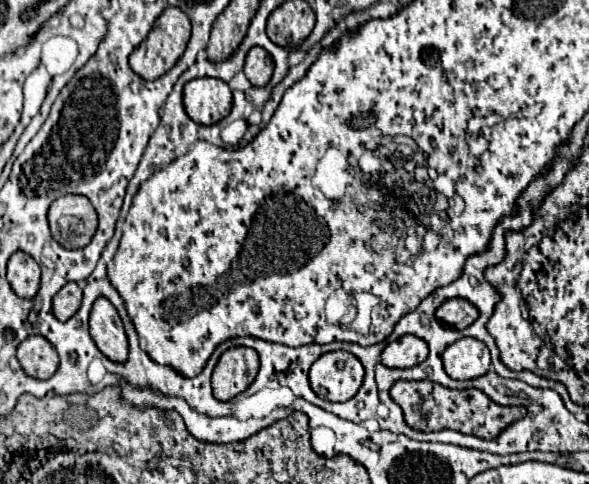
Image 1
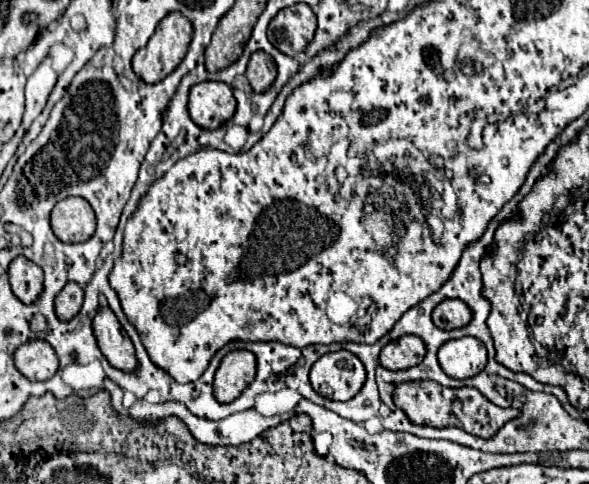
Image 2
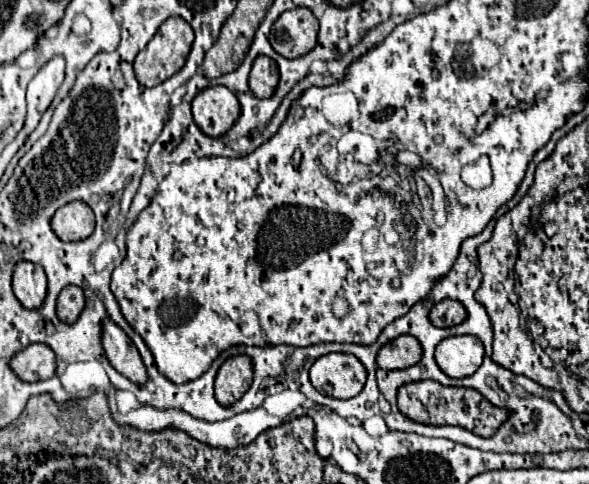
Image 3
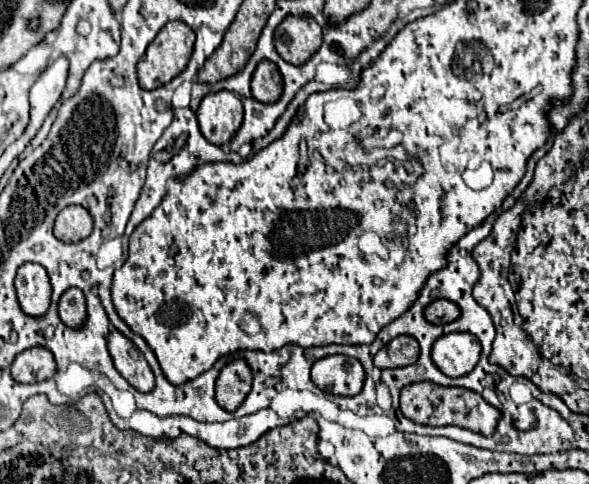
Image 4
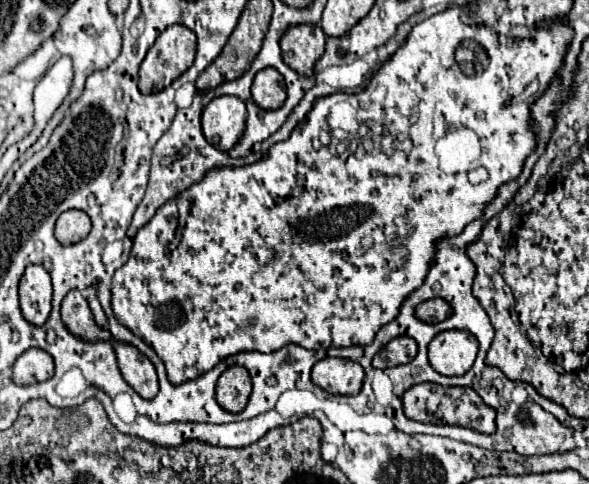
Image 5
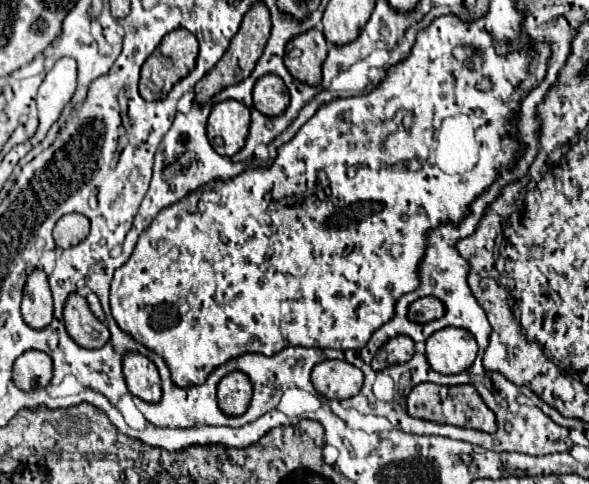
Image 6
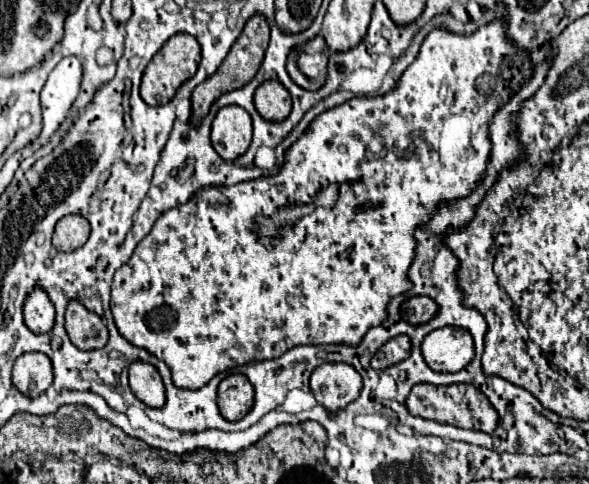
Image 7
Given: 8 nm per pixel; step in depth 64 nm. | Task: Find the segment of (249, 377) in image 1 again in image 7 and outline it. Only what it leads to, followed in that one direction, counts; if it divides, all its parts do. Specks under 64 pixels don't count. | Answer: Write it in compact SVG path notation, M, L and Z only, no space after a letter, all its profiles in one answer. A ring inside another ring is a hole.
M230 374L218 386L220 414L234 422L244 418L254 404L254 388L244 374Z

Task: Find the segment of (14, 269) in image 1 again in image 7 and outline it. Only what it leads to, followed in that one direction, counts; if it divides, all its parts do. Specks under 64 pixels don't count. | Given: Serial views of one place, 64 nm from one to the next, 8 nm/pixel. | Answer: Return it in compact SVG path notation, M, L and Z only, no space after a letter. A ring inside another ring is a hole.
M36 288L24 304L24 324L34 334L48 334L54 328L54 306L48 294Z

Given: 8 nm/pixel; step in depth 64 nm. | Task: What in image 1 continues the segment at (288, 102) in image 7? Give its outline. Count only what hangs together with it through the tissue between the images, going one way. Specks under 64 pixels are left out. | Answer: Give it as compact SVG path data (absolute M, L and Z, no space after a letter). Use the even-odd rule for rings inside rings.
M252 48L246 56L246 64L244 64L244 74L250 80L252 86L262 88L270 82L274 72L274 60L268 52L264 52L264 48Z

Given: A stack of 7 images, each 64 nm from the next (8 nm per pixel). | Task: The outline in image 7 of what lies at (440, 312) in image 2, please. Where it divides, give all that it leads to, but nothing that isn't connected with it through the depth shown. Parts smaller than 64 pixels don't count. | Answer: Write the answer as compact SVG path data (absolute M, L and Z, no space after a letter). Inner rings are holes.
M412 296L400 306L400 314L410 324L424 324L436 314L438 306L428 296Z

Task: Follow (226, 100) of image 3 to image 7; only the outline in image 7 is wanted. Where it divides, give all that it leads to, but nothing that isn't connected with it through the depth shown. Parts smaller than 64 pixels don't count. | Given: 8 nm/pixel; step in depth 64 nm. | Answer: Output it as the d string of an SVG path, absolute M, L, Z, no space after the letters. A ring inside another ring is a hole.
M240 106L222 108L212 122L212 146L226 160L234 162L252 142L252 118Z

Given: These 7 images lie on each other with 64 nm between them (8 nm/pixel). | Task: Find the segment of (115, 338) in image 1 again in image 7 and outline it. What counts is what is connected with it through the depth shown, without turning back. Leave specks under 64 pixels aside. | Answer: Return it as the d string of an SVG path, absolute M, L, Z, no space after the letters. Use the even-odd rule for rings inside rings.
M136 362L130 368L130 390L150 408L162 408L166 404L164 382L152 364Z

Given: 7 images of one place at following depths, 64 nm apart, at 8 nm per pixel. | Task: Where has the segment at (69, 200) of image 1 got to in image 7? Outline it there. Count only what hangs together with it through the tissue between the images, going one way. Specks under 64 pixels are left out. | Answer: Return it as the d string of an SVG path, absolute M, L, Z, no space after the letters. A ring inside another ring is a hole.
M64 216L54 230L52 244L60 252L72 252L80 248L90 236L90 224L82 216Z

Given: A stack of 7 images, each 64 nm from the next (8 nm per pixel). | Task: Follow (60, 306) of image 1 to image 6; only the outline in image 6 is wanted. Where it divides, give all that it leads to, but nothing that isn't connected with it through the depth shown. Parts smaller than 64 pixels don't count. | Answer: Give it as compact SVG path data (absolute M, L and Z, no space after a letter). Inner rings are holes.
M78 294L68 296L64 306L64 322L70 338L82 348L102 348L110 340L106 324L92 314L86 300Z

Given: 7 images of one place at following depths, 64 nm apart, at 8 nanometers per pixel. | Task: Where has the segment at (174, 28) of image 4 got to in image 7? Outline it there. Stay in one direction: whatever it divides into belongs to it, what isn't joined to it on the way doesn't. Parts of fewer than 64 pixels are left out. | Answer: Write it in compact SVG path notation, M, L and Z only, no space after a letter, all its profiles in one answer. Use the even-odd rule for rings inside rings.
M176 34L172 36L164 46L162 50L152 58L152 62L148 64L148 68L144 70L144 76L142 76L142 86L140 86L140 96L142 100L148 104L148 106L164 106L168 104L176 90L186 82L190 80L196 70L198 70L198 64L200 64L200 44L194 36L190 34Z

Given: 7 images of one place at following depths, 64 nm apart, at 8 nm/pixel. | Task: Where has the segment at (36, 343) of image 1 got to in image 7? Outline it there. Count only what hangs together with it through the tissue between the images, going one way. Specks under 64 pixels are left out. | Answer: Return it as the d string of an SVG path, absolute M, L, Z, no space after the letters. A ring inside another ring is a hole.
M42 352L22 354L14 362L12 384L28 398L38 398L52 384L52 362Z

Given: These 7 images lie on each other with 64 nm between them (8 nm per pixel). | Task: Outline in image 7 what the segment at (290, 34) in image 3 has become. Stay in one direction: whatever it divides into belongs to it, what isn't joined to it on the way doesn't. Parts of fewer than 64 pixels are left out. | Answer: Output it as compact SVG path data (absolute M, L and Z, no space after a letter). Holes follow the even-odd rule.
M316 36L308 44L294 48L288 56L288 76L304 90L318 90L328 78L330 50L322 36Z

